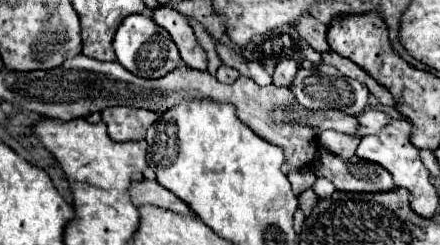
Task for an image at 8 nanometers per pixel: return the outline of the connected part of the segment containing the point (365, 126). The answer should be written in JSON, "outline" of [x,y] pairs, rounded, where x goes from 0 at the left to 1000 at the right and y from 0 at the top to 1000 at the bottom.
{"outline":[[[827,449],[818,473],[814,473],[814,498],[818,498],[818,547],[832,555],[832,547],[855,547],[859,531],[868,531],[868,514],[877,514],[877,498],[886,498],[891,482],[868,457],[868,449]]]}

